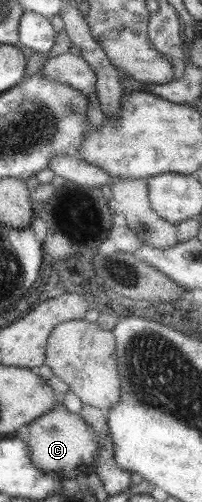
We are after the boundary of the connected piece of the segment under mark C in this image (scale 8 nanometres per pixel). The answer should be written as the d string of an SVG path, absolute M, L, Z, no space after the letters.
M55 402L53 408L28 423L29 461L41 471L58 473L64 479L75 478L79 473L88 473L88 465L93 461L98 449L95 430L87 425L79 414L69 412L62 402Z

